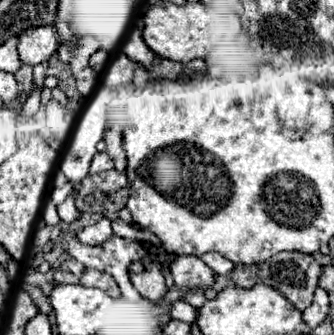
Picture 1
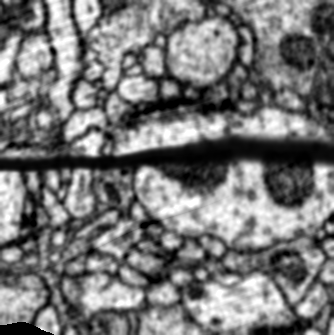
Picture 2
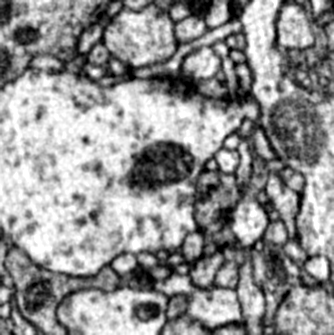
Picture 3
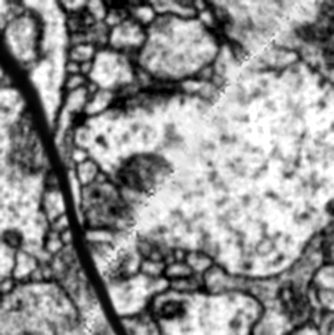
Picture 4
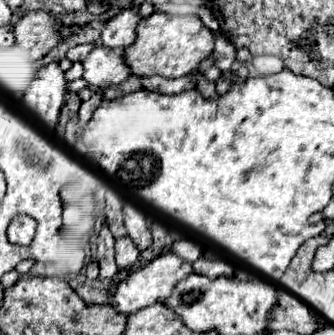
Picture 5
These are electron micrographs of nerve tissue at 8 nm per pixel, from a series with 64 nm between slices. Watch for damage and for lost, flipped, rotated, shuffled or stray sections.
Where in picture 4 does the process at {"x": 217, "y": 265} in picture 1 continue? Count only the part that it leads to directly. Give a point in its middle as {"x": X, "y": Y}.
{"x": 201, "y": 264}

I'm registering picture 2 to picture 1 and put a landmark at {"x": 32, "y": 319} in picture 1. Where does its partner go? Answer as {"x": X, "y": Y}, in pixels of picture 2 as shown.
{"x": 40, "y": 305}

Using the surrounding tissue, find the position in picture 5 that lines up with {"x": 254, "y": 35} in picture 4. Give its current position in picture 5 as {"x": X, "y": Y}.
{"x": 249, "y": 29}

